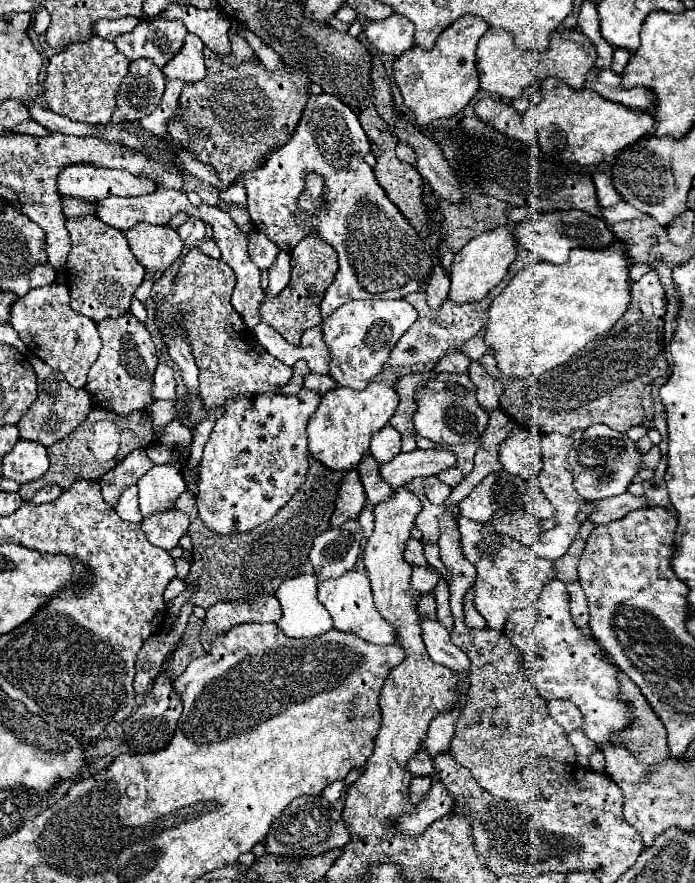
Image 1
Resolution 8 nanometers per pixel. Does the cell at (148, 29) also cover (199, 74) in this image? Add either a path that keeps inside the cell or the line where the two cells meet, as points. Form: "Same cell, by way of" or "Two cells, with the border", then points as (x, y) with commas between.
Two cells, with the border (162, 69), (179, 53), (183, 44), (185, 44), (186, 37), (190, 33)

